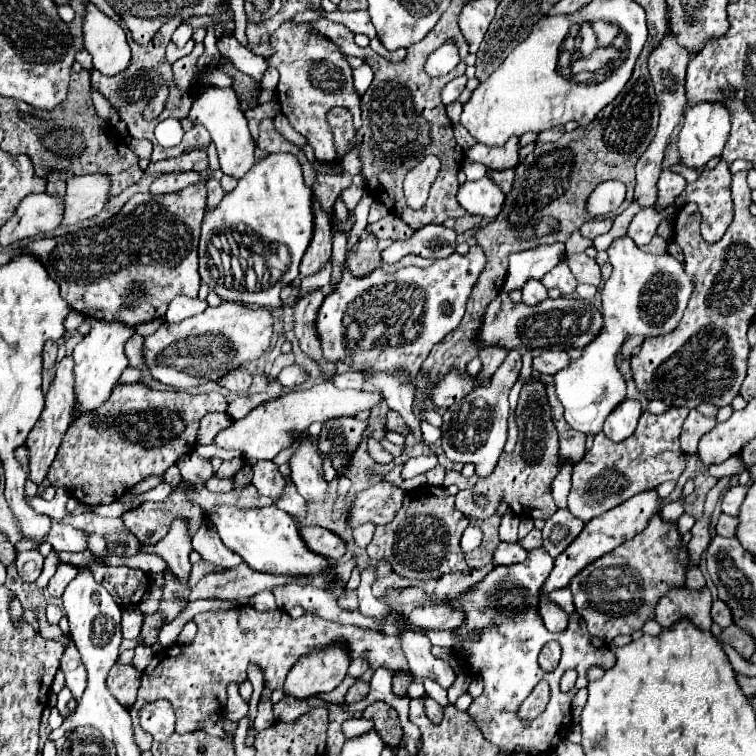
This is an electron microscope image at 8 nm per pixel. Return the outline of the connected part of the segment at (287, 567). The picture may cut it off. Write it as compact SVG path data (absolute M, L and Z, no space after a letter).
M216 506L206 512L208 520L218 528L222 542L242 556L242 560L256 572L266 574L284 574L310 580L322 572L328 572L330 560L322 554L312 552L298 530L298 520L278 510L276 506L268 508L254 508L254 510L238 510L232 506Z

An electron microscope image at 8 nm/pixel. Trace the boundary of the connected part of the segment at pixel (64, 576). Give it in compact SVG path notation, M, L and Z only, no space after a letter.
M58 564L58 570L56 570L56 574L50 578L50 582L48 582L48 592L50 592L50 596L62 596L62 592L64 592L64 588L76 578L76 574L78 574L78 570L74 568L74 566L68 566L68 564Z

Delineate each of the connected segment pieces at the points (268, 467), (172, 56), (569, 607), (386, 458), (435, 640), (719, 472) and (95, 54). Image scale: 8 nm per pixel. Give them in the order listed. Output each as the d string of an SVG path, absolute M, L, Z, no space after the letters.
M260 460L252 464L252 472L254 472L254 486L258 488L260 494L276 498L276 494L280 494L280 490L284 488L284 476L280 474L278 466L272 460Z
M188 40L186 42L186 46L184 48L178 48L176 44L168 44L168 48L166 48L166 60L170 62L170 64L174 64L176 60L180 60L182 56L186 56L186 54L190 54L192 52L192 48L194 48L194 40Z
M560 588L560 590L554 590L550 592L548 596L552 602L556 602L562 610L566 610L568 614L574 612L574 604L572 604L572 594L570 594L570 588Z
M374 438L368 440L368 452L376 463L387 464L391 462L394 457L379 444Z
M452 630L448 632L432 632L432 634L426 634L430 638L430 642L434 646L442 646L442 648L450 648L452 646Z
M736 456L730 457L728 460L719 465L722 466L708 468L709 473L717 479L724 476L731 476L746 470L746 465L744 464L742 458L738 458Z
M88 2L84 16L84 48L92 54L94 66L106 76L118 74L130 62L124 30L92 2Z

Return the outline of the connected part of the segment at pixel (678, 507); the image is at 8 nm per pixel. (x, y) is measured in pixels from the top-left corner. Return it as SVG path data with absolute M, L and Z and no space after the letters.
M672 502L672 504L664 504L662 506L662 516L664 516L664 522L676 522L680 516L682 516L684 508L682 508L682 502Z

